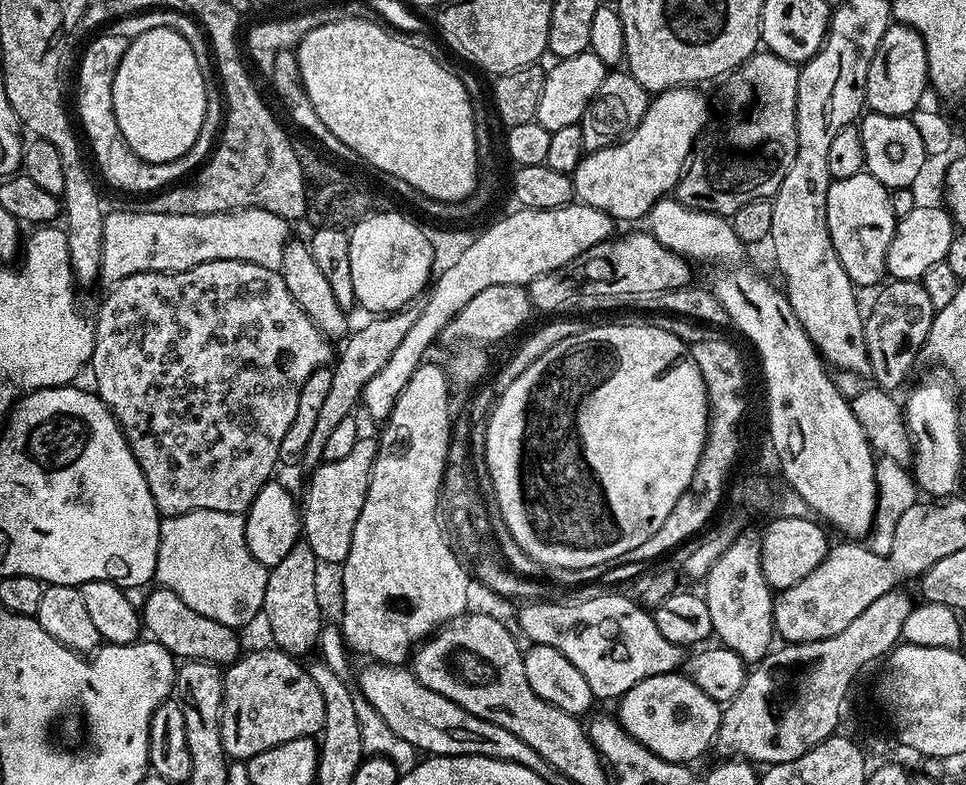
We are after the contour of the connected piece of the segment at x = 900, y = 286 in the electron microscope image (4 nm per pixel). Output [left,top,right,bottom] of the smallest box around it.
[864,279,937,393]

